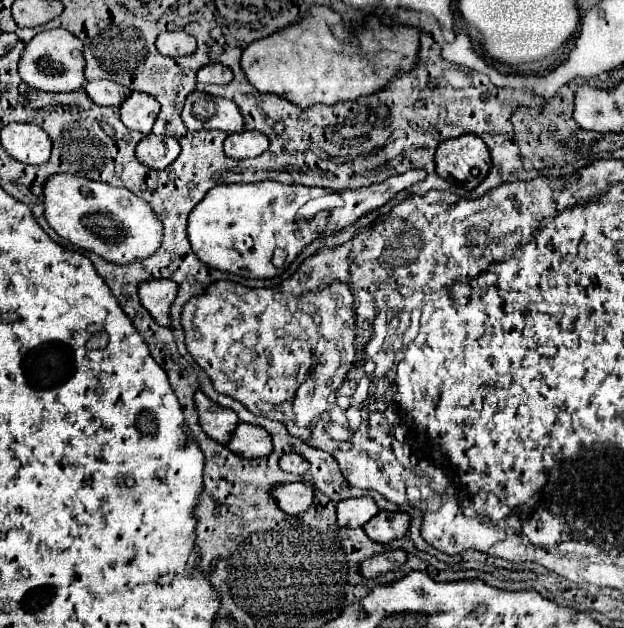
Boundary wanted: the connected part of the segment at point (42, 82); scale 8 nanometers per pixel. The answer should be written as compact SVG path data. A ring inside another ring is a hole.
M64 28L44 30L36 34L22 52L22 58L18 62L18 72L20 78L36 90L72 92L82 88L86 78L84 78L84 54L82 54L80 38L76 38Z

